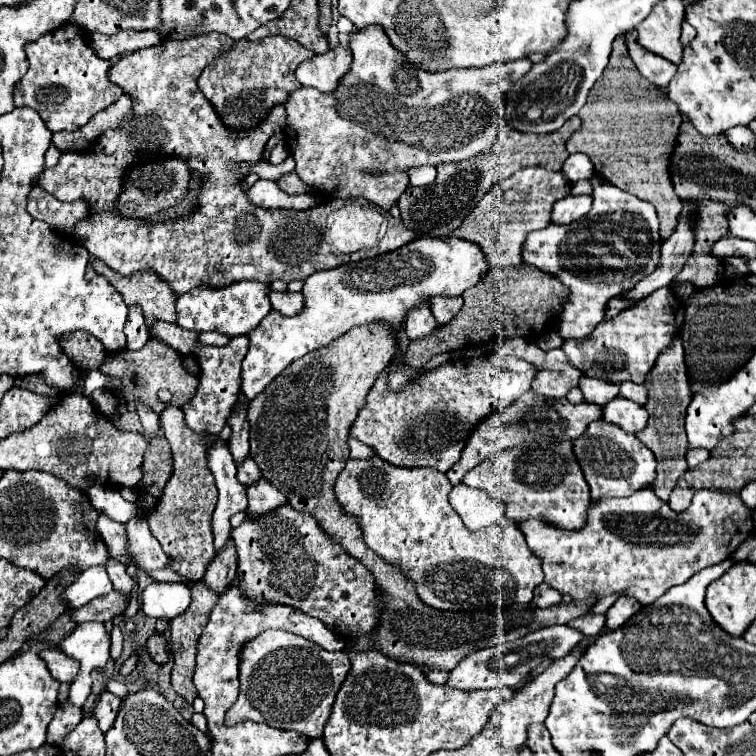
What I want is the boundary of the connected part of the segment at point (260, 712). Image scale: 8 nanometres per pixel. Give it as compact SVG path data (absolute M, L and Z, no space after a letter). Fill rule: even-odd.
M262 632L242 650L240 696L228 710L226 722L234 726L252 720L278 730L294 730L308 738L320 738L348 670L350 660L344 652L326 652L318 644L290 632Z

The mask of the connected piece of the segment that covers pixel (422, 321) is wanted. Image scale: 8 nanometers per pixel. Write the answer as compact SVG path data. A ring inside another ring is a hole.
M428 304L412 310L406 318L406 334L410 340L422 340L424 336L432 334L436 330L436 320L432 318L432 312Z

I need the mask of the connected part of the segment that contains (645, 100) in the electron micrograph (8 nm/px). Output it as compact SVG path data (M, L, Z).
M624 36L616 38L612 44L610 62L592 86L578 116L582 126L568 138L568 152L588 154L598 176L624 192L648 200L658 212L660 238L668 238L676 228L676 218L680 214L680 198L672 188L670 158L676 148L682 116L676 106L668 102L664 90L640 76L634 62L628 58Z

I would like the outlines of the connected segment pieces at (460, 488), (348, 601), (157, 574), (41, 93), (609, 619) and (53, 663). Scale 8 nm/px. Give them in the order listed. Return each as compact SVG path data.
M464 482L452 488L450 504L462 516L462 522L470 532L478 532L492 522L498 522L506 510L506 504L488 498L480 488L466 486Z
M288 504L266 514L260 520L248 520L246 526L236 528L236 548L238 548L238 578L240 586L250 598L260 598L260 602L284 602L296 606L298 610L322 620L334 634L344 640L344 630L348 626L360 626L368 630L372 626L372 574L360 566L352 556L344 554L336 542L328 542L328 536L316 526L312 516L302 516Z
M164 567L162 570L153 570L147 573L158 582L182 582L182 578L176 578L176 574L170 568Z
M68 22L24 46L30 66L14 88L14 106L34 108L44 118L50 132L74 132L86 126L94 114L108 108L124 94L122 88L108 78L112 62L96 56L88 36L88 30Z
M620 596L606 612L606 624L604 624L604 630L602 632L612 632L616 628L620 628L622 624L626 624L626 620L630 616L634 616L642 606L634 600L634 598L624 598Z
M46 650L44 652L44 660L46 666L50 670L50 674L58 680L58 682L74 682L78 672L80 672L80 664L72 658L68 658L64 652L56 650Z

